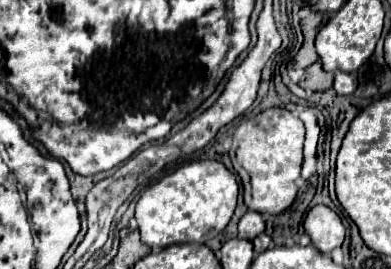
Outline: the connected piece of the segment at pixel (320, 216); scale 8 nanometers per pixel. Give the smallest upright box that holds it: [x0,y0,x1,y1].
[303,205,345,253]

